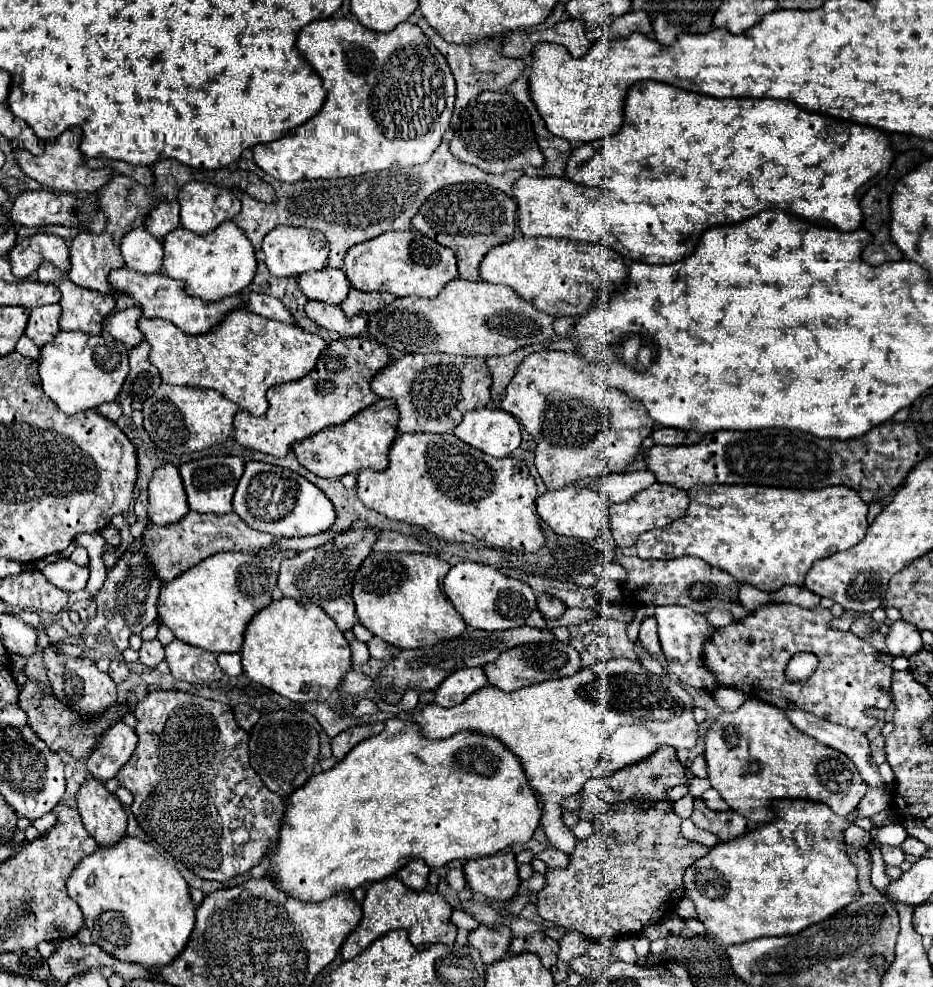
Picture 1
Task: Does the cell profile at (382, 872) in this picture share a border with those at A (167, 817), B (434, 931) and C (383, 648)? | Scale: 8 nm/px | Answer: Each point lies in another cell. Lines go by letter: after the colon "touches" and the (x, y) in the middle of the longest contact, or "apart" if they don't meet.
A: touches (280, 828)
B: touches (380, 879)
C: apart

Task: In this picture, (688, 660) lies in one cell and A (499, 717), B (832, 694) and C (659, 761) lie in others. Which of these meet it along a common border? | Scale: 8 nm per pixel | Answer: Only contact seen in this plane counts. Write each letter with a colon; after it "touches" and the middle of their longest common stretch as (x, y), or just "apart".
A: touches (678, 680)
B: touches (706, 663)
C: apart

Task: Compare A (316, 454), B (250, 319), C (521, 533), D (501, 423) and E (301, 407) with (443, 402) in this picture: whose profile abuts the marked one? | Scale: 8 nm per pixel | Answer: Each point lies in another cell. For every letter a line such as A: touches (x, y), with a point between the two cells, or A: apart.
A: touches (397, 411)
B: apart
C: touches (425, 432)
D: touches (463, 416)
E: touches (373, 378)

